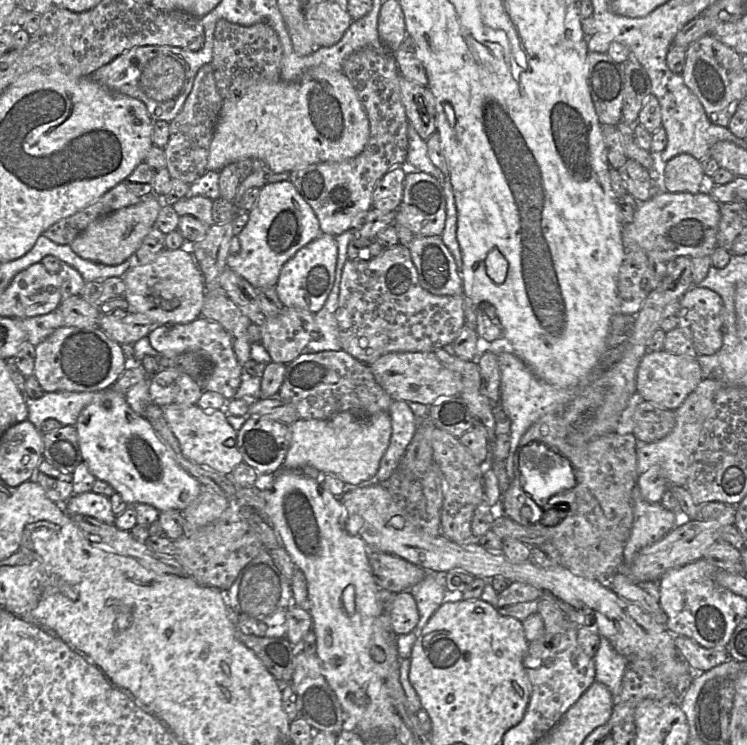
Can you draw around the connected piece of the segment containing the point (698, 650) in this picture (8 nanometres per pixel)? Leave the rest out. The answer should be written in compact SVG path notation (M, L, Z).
M675 635L674 643L694 672L705 672L728 660L726 648L704 648L692 639Z

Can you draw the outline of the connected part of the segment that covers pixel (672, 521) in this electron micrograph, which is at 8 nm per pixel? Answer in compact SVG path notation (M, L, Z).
M636 486L632 491L632 509L634 520L629 539L624 544L624 562L630 564L636 553L642 548L658 542L677 527L676 513L666 510L660 503L649 503Z

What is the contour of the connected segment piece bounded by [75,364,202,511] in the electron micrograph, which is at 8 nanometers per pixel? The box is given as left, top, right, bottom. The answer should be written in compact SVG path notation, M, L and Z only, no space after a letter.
M130 364L112 386L100 390L100 400L83 408L75 424L81 455L96 479L109 483L128 506L148 504L158 511L183 511L199 496L202 484L176 462L150 422L134 412L125 398L130 387L149 377L142 364Z

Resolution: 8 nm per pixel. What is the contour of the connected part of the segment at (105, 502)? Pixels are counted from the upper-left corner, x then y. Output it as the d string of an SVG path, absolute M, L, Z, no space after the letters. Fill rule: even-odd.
M92 491L72 495L63 505L66 514L80 514L93 517L106 524L114 524L116 515L110 499Z

